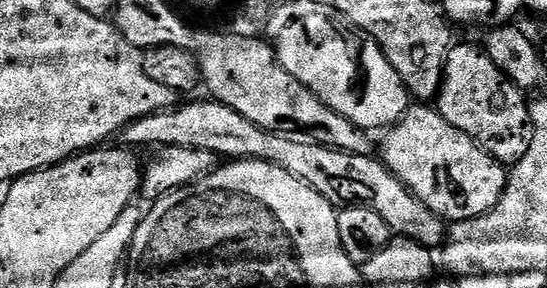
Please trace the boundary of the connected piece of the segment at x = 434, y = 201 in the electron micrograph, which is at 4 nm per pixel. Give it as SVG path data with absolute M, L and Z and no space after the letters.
M426 104L411 105L406 115L395 126L389 127L381 138L381 162L447 223L463 222L486 214L502 199L507 167L484 152L484 148L460 132L460 128L452 128L437 109Z

